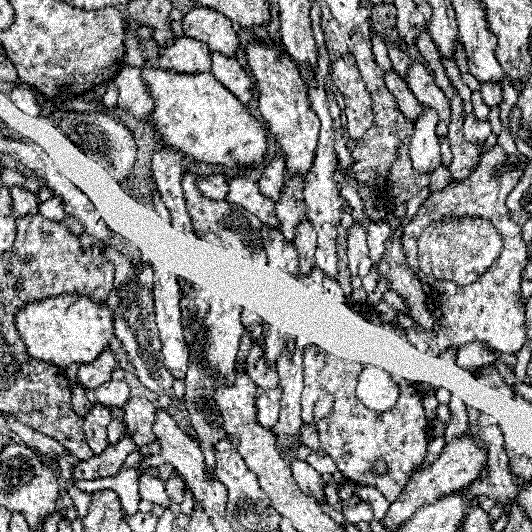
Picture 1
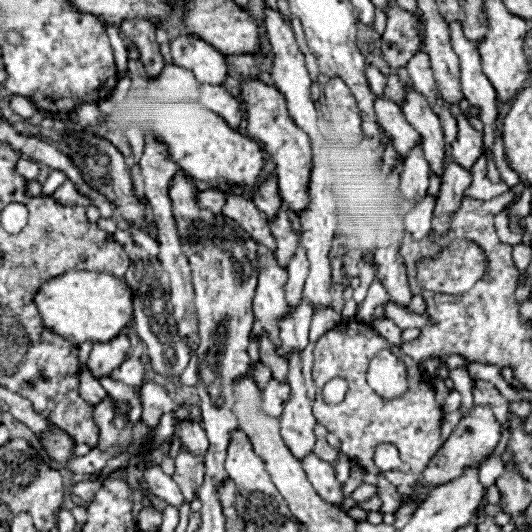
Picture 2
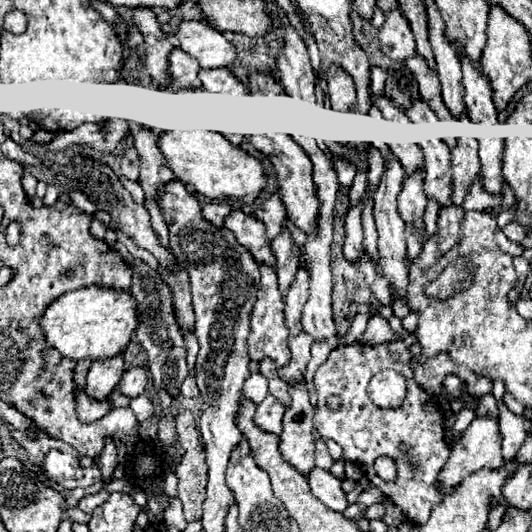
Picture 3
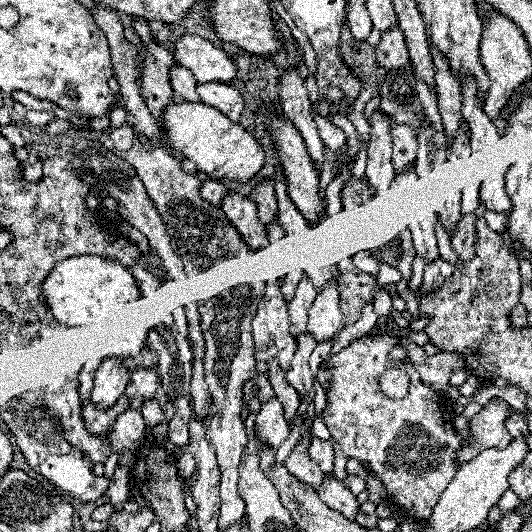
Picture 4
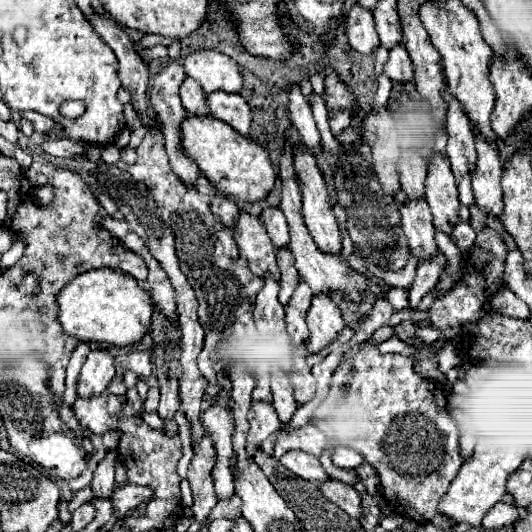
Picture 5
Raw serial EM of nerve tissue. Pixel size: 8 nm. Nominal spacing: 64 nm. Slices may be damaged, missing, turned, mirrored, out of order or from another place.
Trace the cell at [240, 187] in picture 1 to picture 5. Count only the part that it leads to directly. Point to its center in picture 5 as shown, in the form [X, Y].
[250, 235]

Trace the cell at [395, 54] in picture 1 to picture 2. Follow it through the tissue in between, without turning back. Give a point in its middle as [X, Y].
[395, 91]

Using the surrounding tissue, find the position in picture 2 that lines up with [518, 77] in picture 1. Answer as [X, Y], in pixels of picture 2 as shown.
[509, 91]

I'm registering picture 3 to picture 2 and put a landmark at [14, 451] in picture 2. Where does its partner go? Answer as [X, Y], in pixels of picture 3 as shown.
[13, 466]

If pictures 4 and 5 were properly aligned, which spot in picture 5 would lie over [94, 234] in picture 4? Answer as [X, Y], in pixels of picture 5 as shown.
[102, 249]

